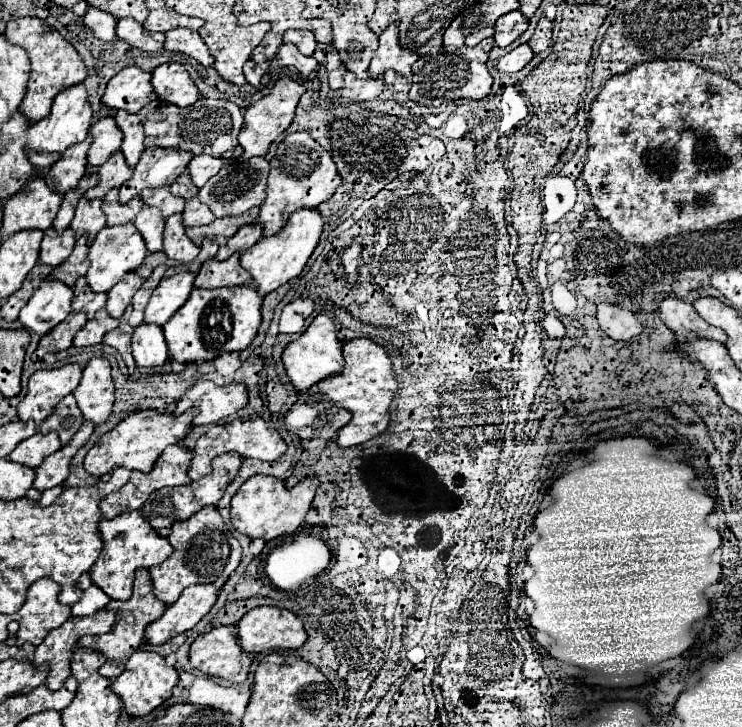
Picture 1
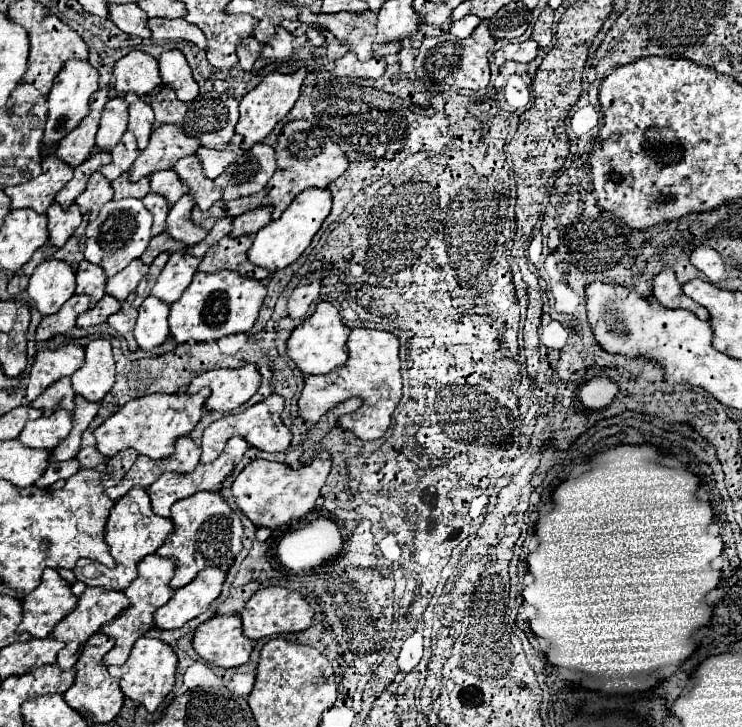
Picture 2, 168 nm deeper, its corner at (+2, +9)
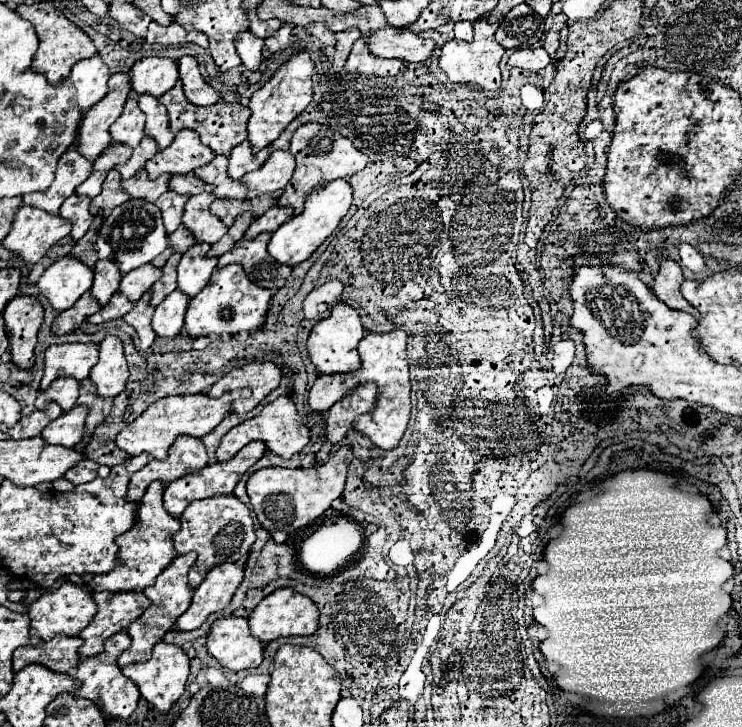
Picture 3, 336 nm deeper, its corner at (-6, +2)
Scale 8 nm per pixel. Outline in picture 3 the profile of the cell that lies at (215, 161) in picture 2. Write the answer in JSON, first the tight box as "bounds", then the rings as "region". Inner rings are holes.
{"bounds":[229,140,269,180],"region":[[[245,140],[245,142],[237,144],[237,146],[233,148],[231,156],[229,156],[229,176],[235,178],[235,180],[239,180],[239,178],[243,178],[247,172],[259,170],[259,168],[265,164],[267,158],[269,158],[269,150],[267,150],[267,148],[263,148],[263,150],[257,152],[257,154],[253,154],[251,148],[249,148],[249,142]]]}

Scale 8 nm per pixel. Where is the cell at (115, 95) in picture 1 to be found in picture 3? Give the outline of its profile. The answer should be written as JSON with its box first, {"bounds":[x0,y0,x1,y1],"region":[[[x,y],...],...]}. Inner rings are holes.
{"bounds":[131,58,179,96],"region":[[[141,58],[131,68],[131,86],[137,94],[163,96],[179,78],[177,62],[171,58]]]}

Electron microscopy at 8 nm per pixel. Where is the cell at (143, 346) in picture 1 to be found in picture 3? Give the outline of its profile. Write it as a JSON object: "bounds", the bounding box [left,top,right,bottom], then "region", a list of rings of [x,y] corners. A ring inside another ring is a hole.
{"bounds":[153,292,189,338],"region":[[[171,292],[157,308],[153,316],[153,330],[161,338],[175,338],[183,328],[183,318],[187,310],[189,298],[183,292]]]}

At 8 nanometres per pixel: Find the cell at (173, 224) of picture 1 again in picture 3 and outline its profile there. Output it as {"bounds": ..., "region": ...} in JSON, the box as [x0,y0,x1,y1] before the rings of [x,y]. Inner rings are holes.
{"bounds":[183,192,227,244],"region":[[[213,192],[191,196],[183,214],[183,224],[193,232],[195,240],[207,244],[215,244],[227,232],[227,226],[209,212],[209,204],[213,200],[215,200]]]}

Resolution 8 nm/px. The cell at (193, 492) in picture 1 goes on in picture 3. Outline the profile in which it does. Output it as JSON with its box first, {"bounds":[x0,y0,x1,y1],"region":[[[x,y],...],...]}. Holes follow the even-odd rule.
{"bounds":[165,442,267,518],"region":[[[251,442],[247,446],[243,446],[241,452],[237,452],[233,456],[233,460],[227,460],[227,462],[215,462],[215,464],[207,464],[203,470],[199,472],[193,472],[193,474],[187,474],[187,476],[181,476],[179,480],[171,482],[165,486],[165,508],[167,512],[171,512],[171,516],[179,518],[183,514],[183,510],[193,502],[193,500],[201,500],[201,498],[211,498],[215,494],[233,494],[233,488],[237,486],[237,482],[241,480],[241,476],[265,454],[267,446],[263,442]]]}

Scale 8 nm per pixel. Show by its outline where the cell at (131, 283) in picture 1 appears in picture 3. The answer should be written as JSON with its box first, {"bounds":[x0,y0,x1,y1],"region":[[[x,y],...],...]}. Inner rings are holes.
{"bounds":[119,264,161,302],"region":[[[143,264],[143,266],[127,272],[127,276],[123,276],[119,290],[131,302],[137,302],[159,278],[161,278],[161,268],[155,268],[153,264]]]}

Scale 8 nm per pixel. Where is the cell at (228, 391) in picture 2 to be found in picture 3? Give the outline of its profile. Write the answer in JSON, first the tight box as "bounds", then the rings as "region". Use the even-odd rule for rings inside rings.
{"bounds":[209,362,281,414],"region":[[[251,362],[241,368],[231,370],[219,382],[213,384],[209,396],[219,398],[229,390],[249,390],[249,396],[241,396],[233,402],[233,412],[247,414],[253,410],[269,392],[273,392],[281,382],[281,368],[273,362]]]}

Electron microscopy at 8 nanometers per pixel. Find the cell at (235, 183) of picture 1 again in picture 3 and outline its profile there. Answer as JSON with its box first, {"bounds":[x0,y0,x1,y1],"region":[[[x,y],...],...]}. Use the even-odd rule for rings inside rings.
{"bounds":[243,150,295,198],"region":[[[273,150],[269,160],[255,172],[249,172],[243,176],[243,184],[249,188],[247,198],[255,198],[261,194],[271,194],[281,188],[291,180],[295,170],[295,158],[291,152],[285,150]]]}

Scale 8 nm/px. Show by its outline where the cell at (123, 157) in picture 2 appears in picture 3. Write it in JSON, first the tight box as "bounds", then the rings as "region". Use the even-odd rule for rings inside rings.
{"bounds":[117,136,157,180],"region":[[[145,136],[145,138],[141,140],[141,144],[133,150],[131,158],[129,158],[125,164],[119,164],[117,170],[121,172],[123,180],[127,180],[127,178],[135,176],[135,172],[141,170],[141,168],[145,166],[145,162],[151,160],[155,154],[157,154],[157,144],[155,144],[155,140],[151,140],[149,136]]]}

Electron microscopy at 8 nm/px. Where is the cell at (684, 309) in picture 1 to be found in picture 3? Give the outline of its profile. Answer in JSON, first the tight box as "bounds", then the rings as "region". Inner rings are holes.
{"bounds":[653,260,699,316],"region":[[[663,260],[657,276],[655,276],[655,284],[653,284],[653,292],[655,296],[665,302],[669,308],[673,310],[681,310],[681,312],[689,312],[691,316],[699,316],[699,312],[681,296],[681,286],[683,282],[683,272],[679,268],[677,262],[673,260]]]}

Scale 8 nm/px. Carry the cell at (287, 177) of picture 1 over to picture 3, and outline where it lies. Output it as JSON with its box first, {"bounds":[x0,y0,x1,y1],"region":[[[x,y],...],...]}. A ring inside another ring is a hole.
{"bounds":[277,122,367,214],"region":[[[317,122],[303,124],[301,128],[297,128],[297,132],[293,134],[293,140],[291,140],[291,154],[297,158],[297,168],[293,172],[293,178],[285,186],[283,194],[279,196],[277,204],[291,206],[295,210],[295,214],[301,214],[305,198],[311,194],[311,190],[321,186],[321,180],[323,180],[323,184],[327,184],[337,178],[351,178],[355,172],[363,170],[367,164],[367,156],[363,152],[359,152],[349,138],[345,138],[339,132],[331,130],[329,126],[323,126]]]}

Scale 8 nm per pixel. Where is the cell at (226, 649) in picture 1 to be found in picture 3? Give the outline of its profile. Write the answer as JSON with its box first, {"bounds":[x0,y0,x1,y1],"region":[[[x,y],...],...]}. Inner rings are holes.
{"bounds":[207,616,263,670],"region":[[[219,616],[207,636],[207,650],[221,666],[231,670],[257,668],[263,660],[263,644],[251,636],[247,618]]]}

